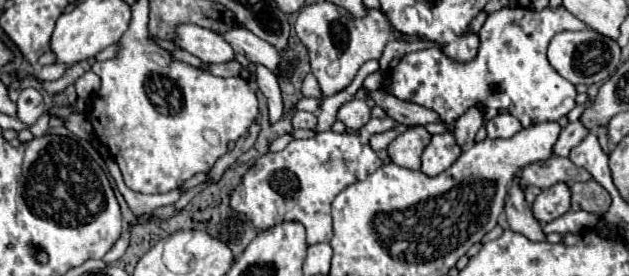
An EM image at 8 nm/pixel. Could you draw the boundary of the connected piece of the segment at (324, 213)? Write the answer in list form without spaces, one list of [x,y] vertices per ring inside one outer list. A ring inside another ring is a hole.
[[[382,117],[370,119],[356,133],[324,131],[310,139],[294,139],[284,151],[262,155],[232,189],[228,205],[234,213],[246,215],[258,231],[266,231],[282,221],[296,221],[304,225],[308,245],[330,241],[330,205],[334,197],[350,183],[366,179],[382,165],[368,141],[374,133],[384,133],[394,127],[398,127],[394,119]]]

